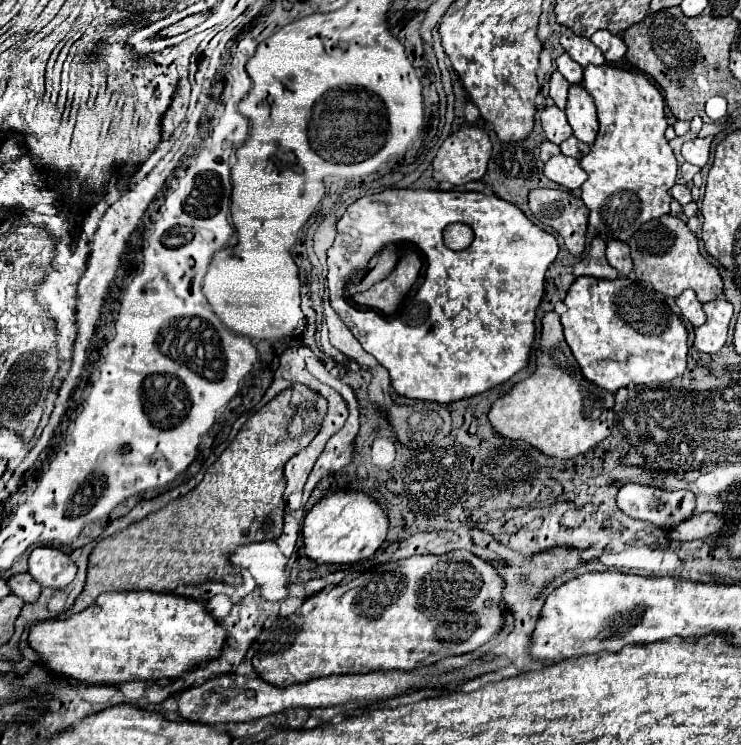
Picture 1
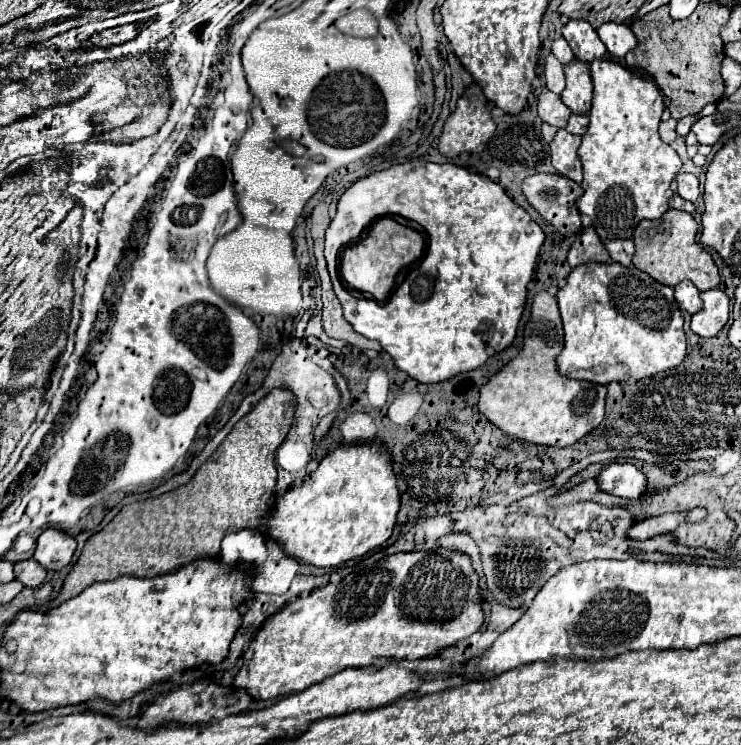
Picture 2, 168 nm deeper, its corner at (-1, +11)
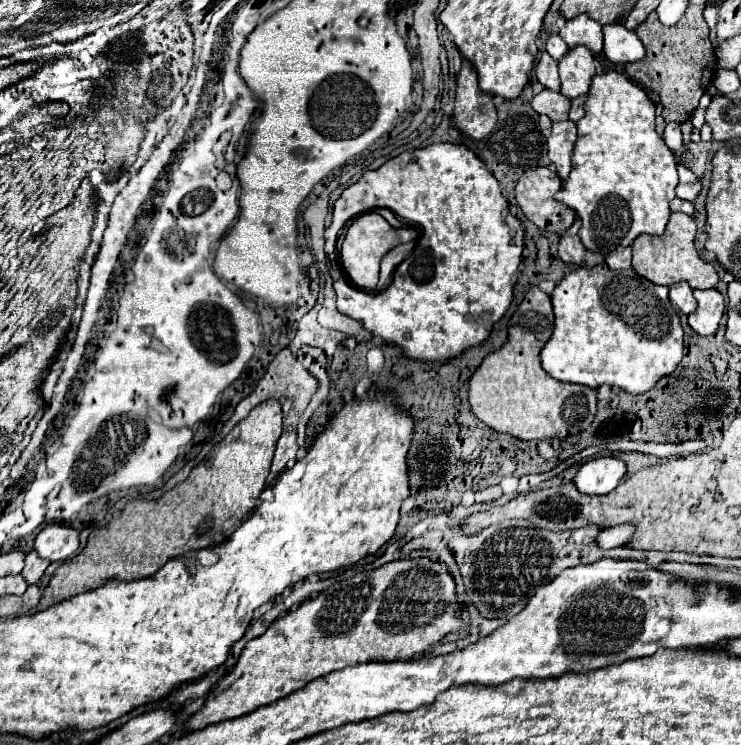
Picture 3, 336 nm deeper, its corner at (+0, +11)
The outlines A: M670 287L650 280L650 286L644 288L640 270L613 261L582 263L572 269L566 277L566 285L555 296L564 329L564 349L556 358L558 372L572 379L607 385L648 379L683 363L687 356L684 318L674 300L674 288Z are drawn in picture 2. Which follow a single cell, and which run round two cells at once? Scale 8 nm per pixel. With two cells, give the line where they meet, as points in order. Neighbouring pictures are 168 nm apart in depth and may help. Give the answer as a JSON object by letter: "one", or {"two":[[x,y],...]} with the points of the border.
{"A":"one"}

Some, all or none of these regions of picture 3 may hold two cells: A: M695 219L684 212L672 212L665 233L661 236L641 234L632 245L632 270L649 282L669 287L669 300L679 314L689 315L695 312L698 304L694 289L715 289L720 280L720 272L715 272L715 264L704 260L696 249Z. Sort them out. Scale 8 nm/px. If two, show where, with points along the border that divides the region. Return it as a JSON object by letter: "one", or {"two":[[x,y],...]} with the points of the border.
{"A":{"two":[[669,287],[673,283],[683,280],[693,289]]}}

